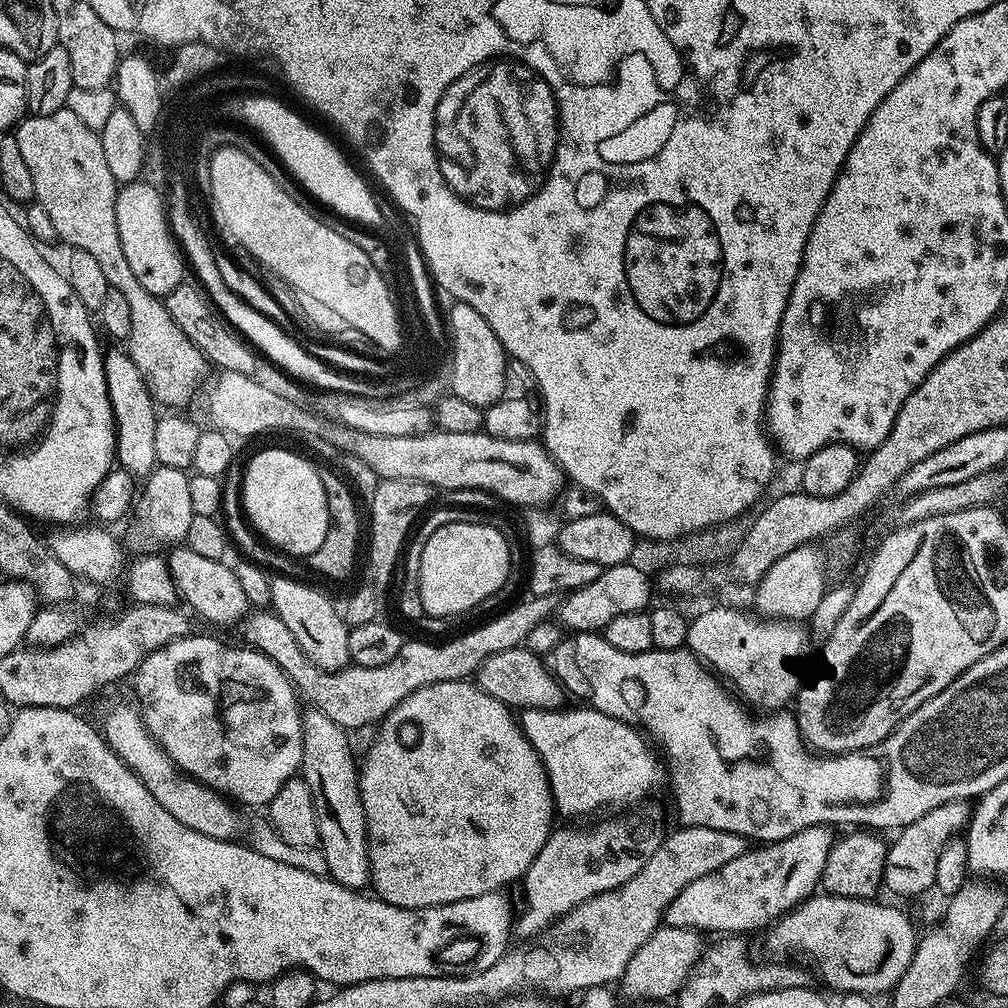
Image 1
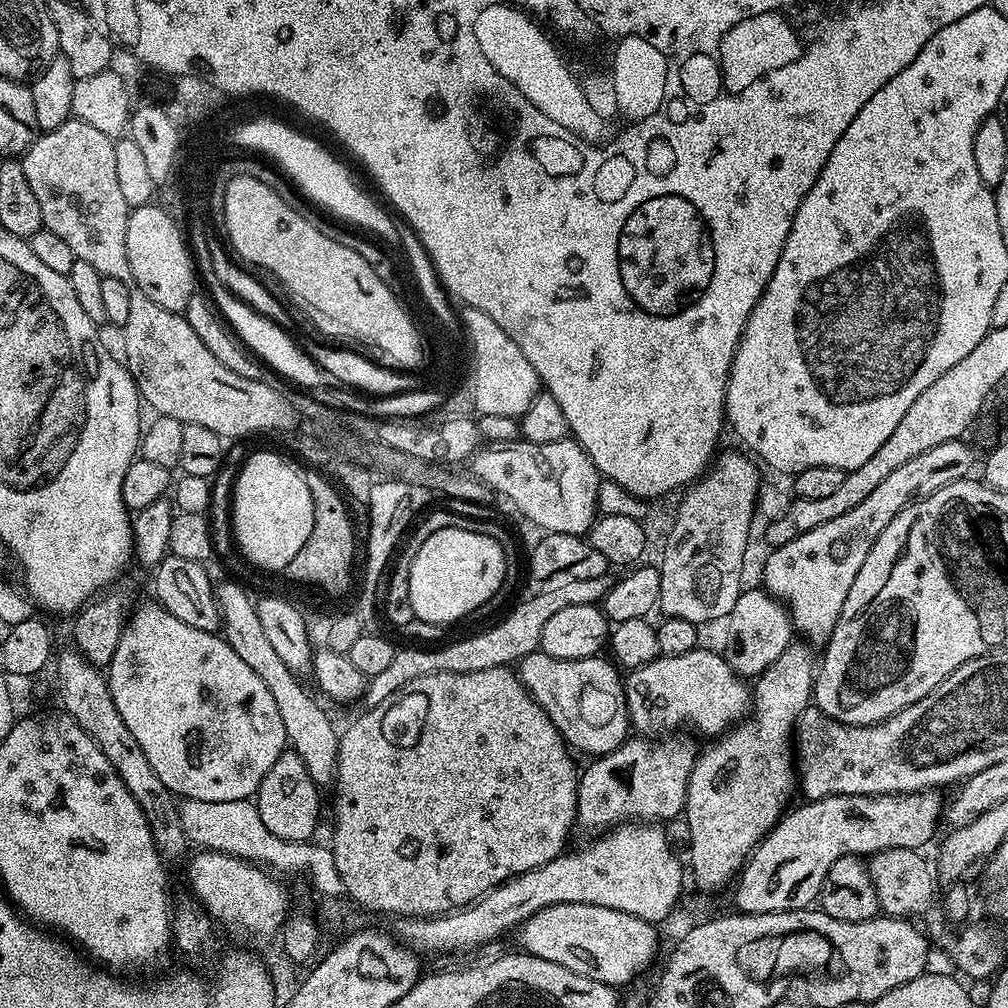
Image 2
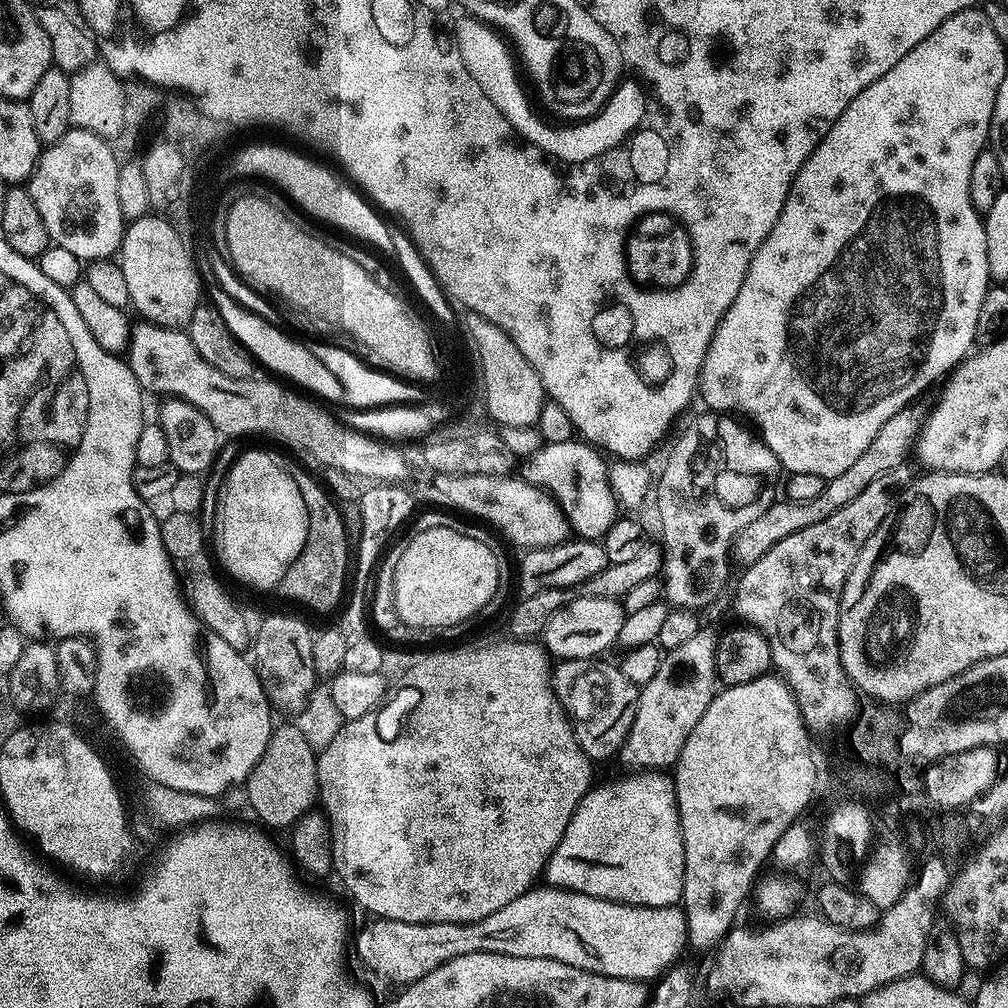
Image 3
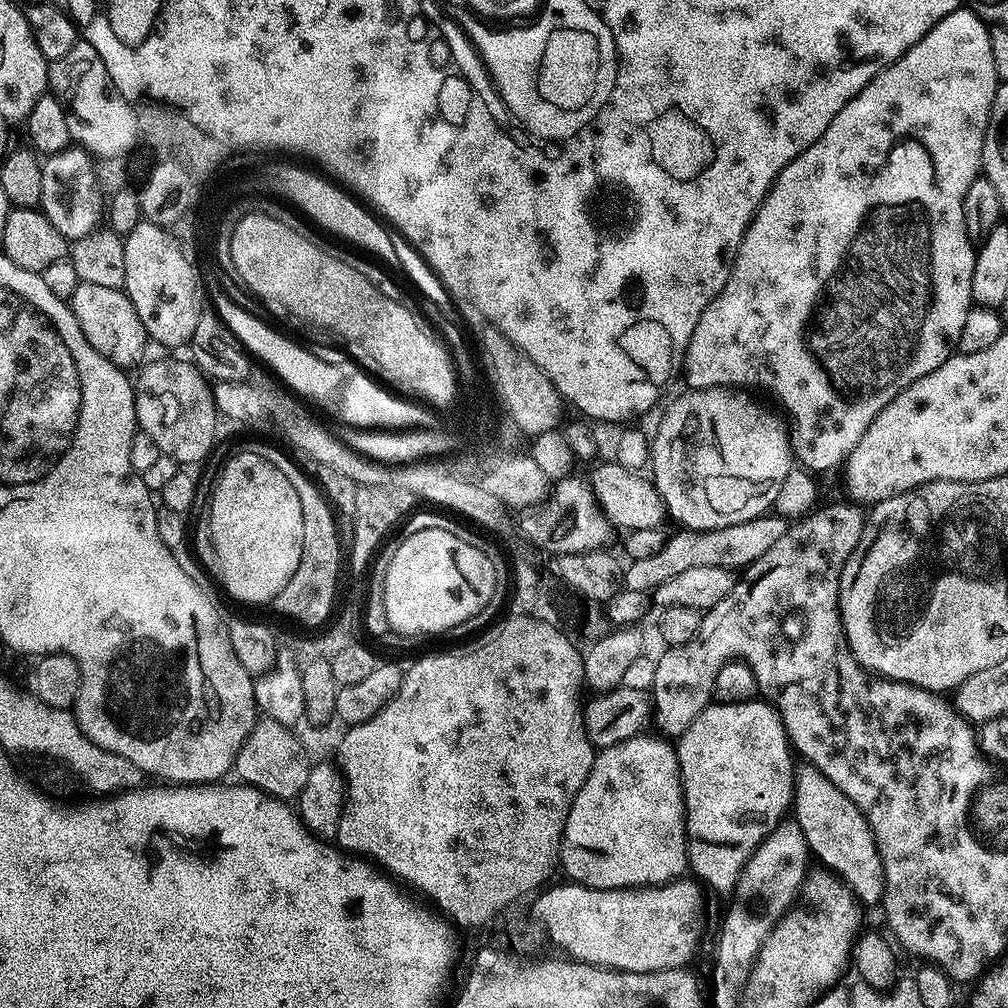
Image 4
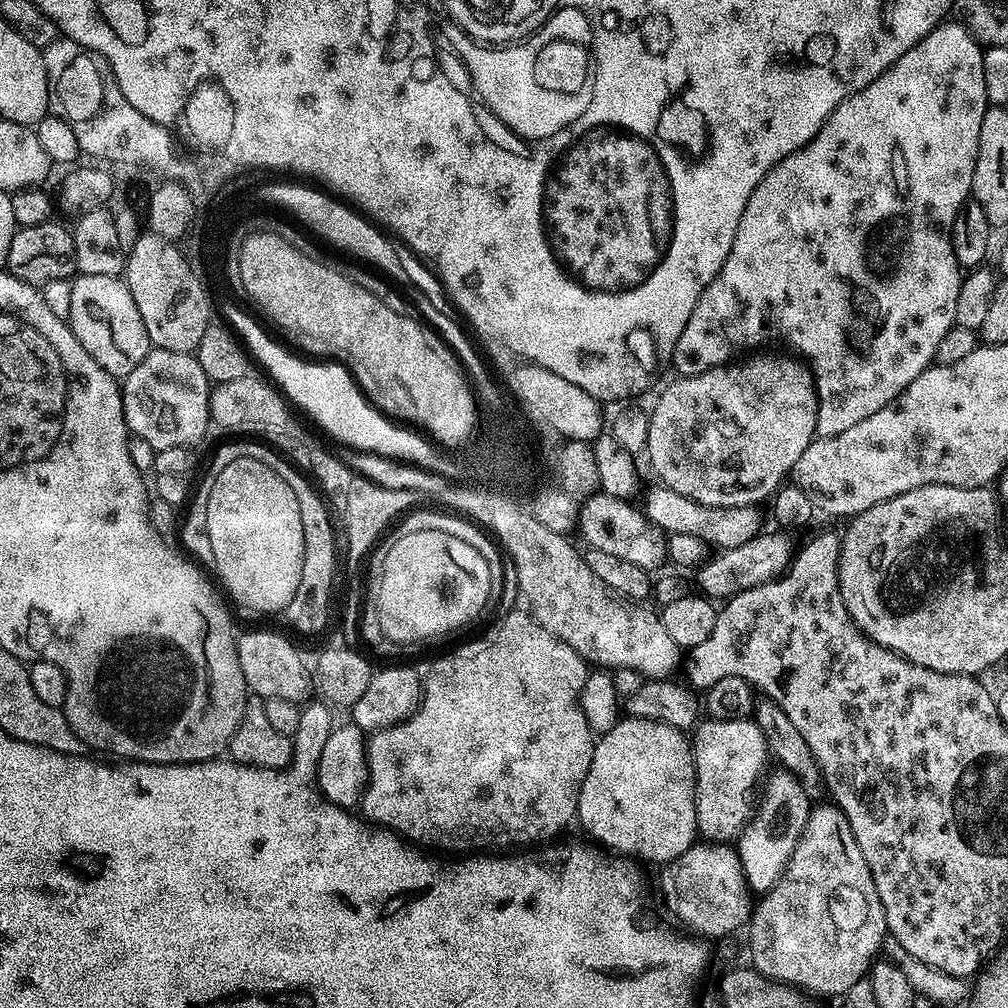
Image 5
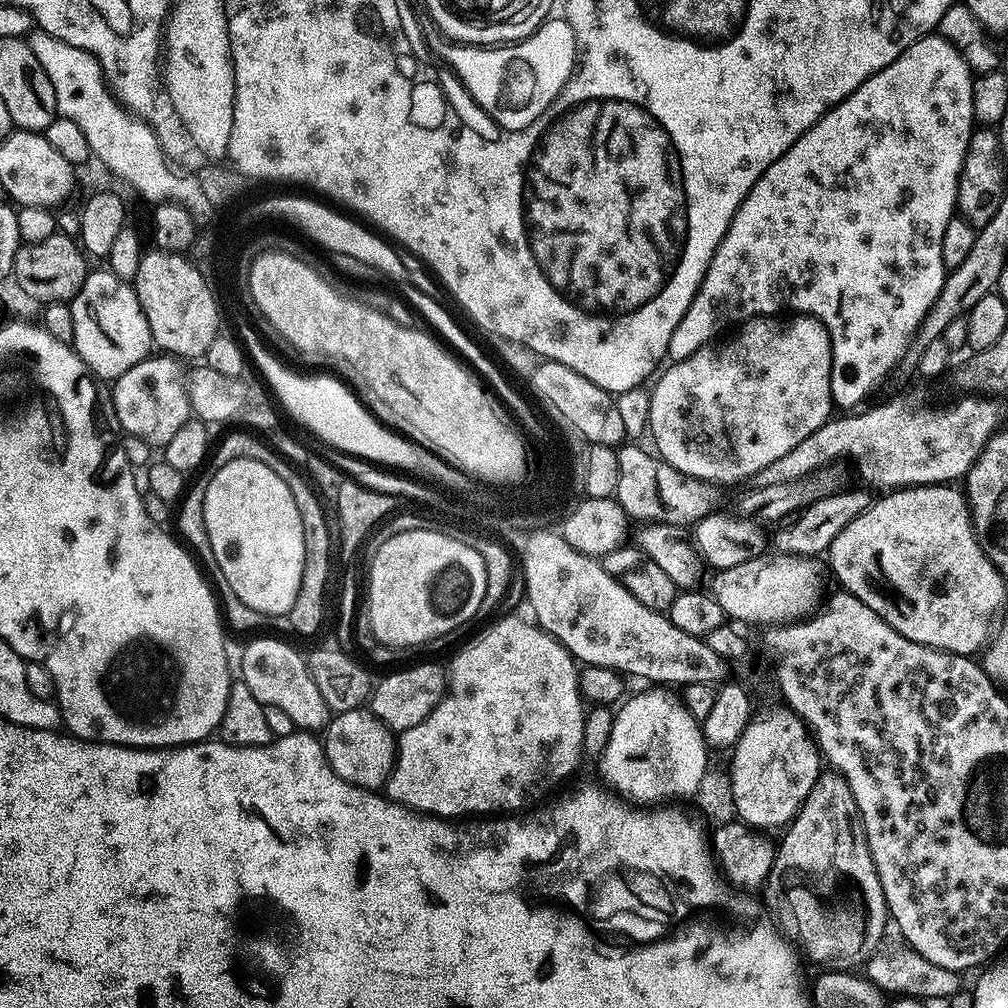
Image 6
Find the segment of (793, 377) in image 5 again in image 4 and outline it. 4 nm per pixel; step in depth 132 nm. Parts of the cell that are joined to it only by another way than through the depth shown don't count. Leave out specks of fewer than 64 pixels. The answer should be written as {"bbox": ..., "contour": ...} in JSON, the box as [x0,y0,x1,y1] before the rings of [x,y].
{"bbox":[650,386,794,505],"contour":[[[727,386],[724,388],[693,388],[691,390],[685,391],[685,396],[680,396],[668,409],[664,412],[664,417],[660,420],[660,425],[656,428],[656,437],[655,434],[651,437],[650,447],[650,469],[651,470],[651,479],[654,482],[662,482],[662,474],[666,474],[666,468],[668,468],[668,454],[674,454],[670,452],[672,450],[672,436],[676,430],[682,430],[684,428],[684,418],[694,418],[694,426],[702,426],[698,422],[698,418],[712,418],[716,428],[720,432],[724,432],[722,436],[722,442],[726,448],[730,448],[730,452],[738,452],[742,458],[742,466],[740,466],[740,472],[738,476],[748,476],[748,478],[760,478],[760,480],[770,480],[774,478],[774,482],[770,484],[770,490],[768,494],[764,496],[764,500],[768,500],[772,505],[776,503],[776,495],[778,494],[778,486],[782,486],[782,478],[786,478],[786,474],[794,466],[794,444],[790,439],[790,432],[784,429],[784,424],[771,412],[768,408],[763,408],[758,401],[755,400],[752,396],[747,396],[747,391],[737,390],[735,387]]]}

